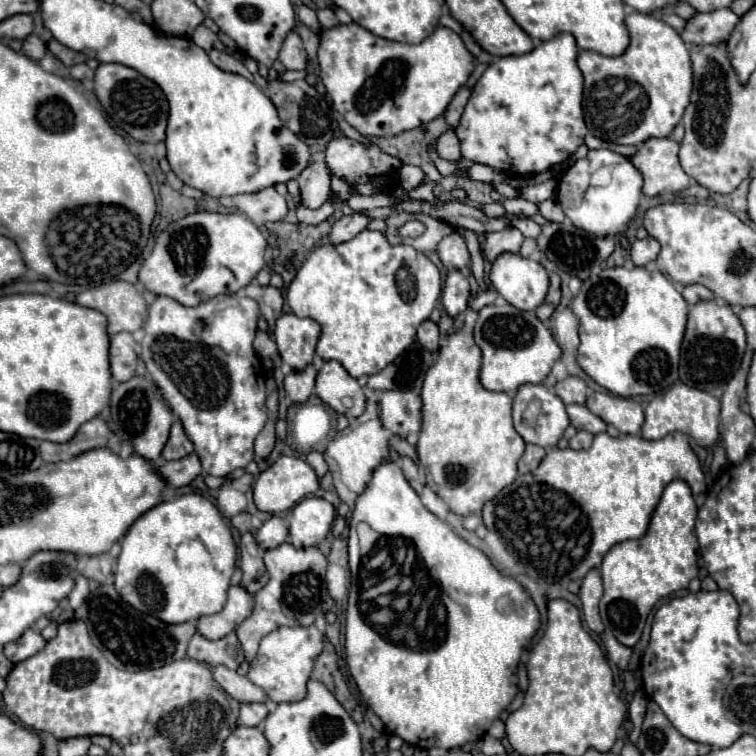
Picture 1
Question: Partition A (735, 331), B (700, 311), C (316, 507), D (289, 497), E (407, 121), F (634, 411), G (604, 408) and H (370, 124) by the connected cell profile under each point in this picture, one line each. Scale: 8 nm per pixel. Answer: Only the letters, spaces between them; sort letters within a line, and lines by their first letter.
A B
C
D
E H
F G

